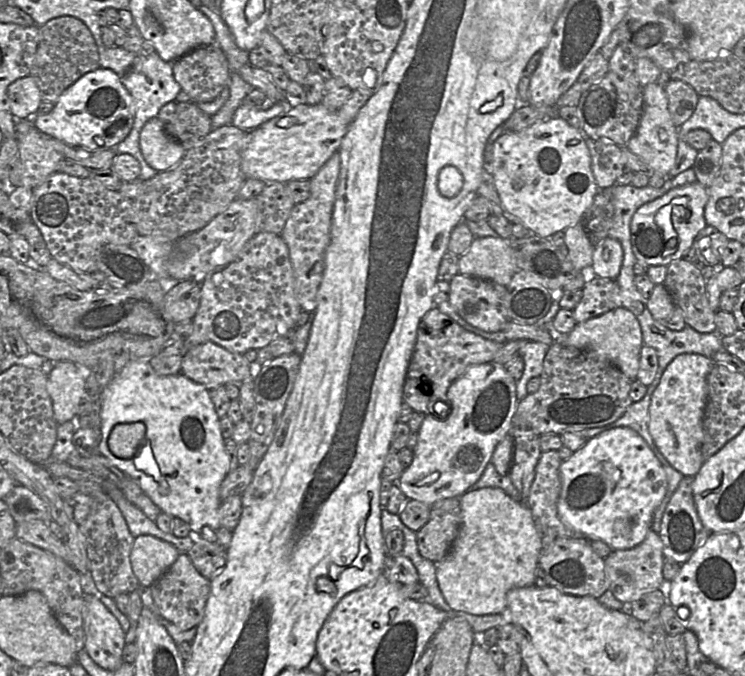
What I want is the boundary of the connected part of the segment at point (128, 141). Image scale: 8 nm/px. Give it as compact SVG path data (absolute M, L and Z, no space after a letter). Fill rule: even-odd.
M156 51L145 56L137 55L131 69L121 78L121 82L133 99L134 121L128 136L113 149L116 154L130 154L137 159L141 167L139 179L146 181L156 176L158 172L148 165L142 155L139 144L140 132L149 119L157 117L162 106L175 101L181 87L173 76L172 62L162 60Z

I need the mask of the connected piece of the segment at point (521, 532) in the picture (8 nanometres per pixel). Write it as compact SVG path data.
M500 488L469 489L459 497L461 524L448 555L436 564L439 588L447 604L457 612L489 615L507 612L507 593L513 588L535 585L542 543L535 518L526 503L516 501Z

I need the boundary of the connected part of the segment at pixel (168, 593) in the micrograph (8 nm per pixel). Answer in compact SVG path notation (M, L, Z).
M180 553L173 565L149 588L159 615L180 630L197 627L203 620L211 581L197 571L187 553Z

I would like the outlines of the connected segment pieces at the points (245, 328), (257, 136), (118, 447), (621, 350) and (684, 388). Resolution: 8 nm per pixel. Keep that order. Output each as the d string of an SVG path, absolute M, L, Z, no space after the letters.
M259 232L244 245L231 263L213 271L200 286L200 304L192 319L193 331L184 340L180 353L182 356L192 347L208 341L232 353L244 354L250 349L259 350L266 347L274 339L296 329L296 322L302 309L295 297L295 278L289 249L281 235Z
M301 104L288 108L281 115L263 123L249 133L249 141L242 152L242 171L246 178L268 183L288 183L292 180L313 178L328 159L339 152L342 138L349 124L342 122L336 112L319 105Z
M142 422L117 424L108 438L109 449L119 458L133 458L145 439L145 433L146 427Z
M615 308L600 316L578 323L565 336L556 336L566 345L587 351L595 358L615 365L631 381L636 380L641 348L644 345L637 318L625 308Z
M700 354L676 356L666 367L649 407L650 435L670 465L683 476L694 477L703 465L703 420L708 400L707 377L713 360Z

